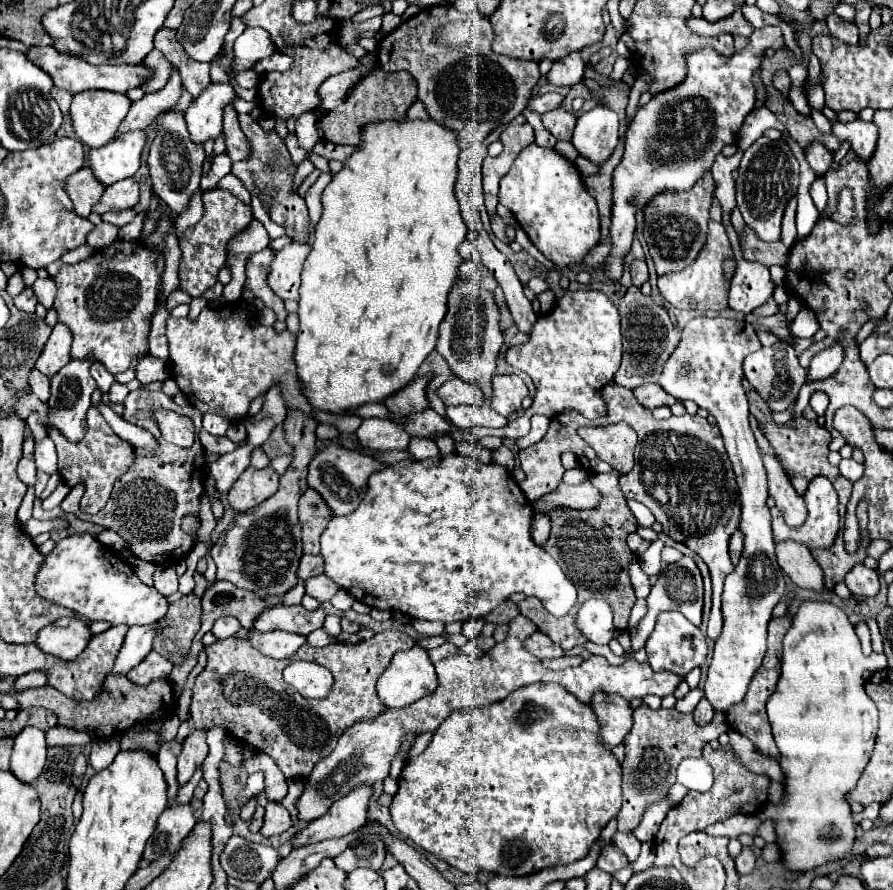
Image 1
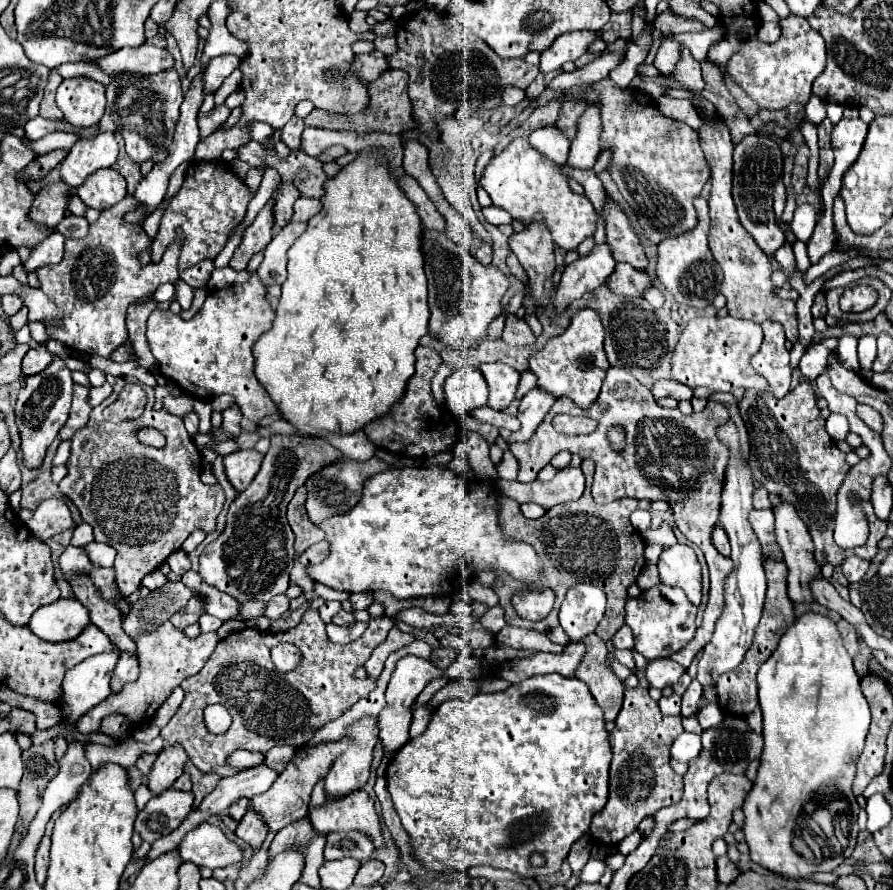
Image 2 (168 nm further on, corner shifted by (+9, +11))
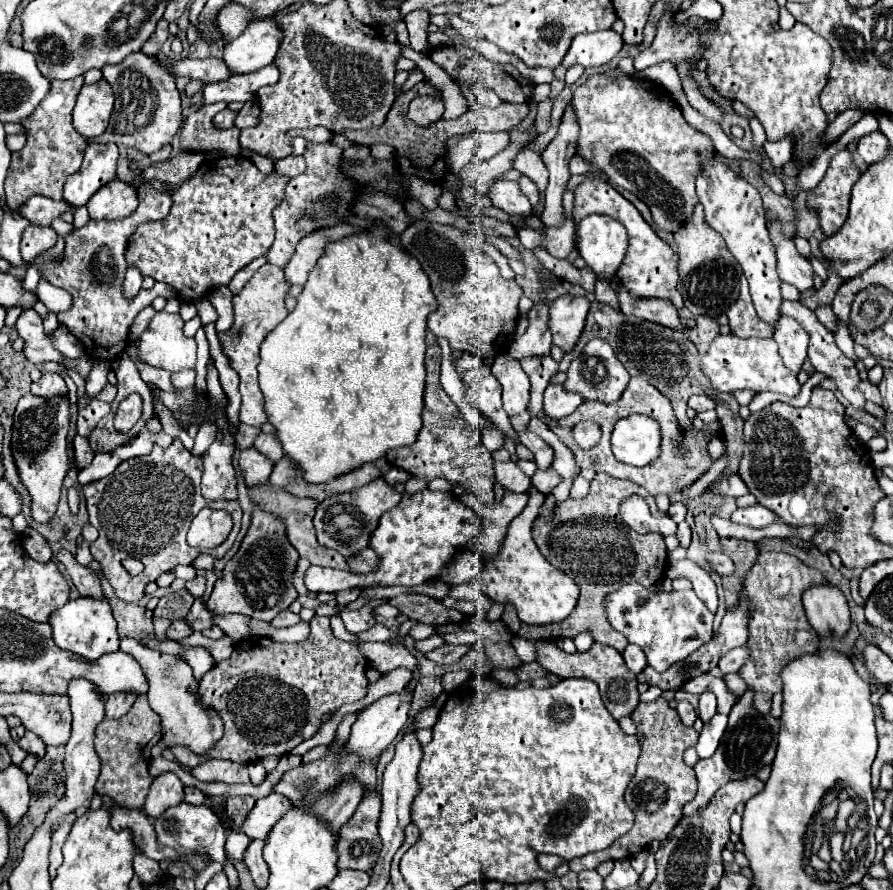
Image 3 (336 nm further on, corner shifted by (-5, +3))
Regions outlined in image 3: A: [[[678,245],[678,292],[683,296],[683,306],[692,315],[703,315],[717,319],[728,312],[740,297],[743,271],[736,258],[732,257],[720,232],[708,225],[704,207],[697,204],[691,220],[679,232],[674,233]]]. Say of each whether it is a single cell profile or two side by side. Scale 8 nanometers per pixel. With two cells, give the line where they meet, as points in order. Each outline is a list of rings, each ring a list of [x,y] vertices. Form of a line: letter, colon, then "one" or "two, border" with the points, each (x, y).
A: one

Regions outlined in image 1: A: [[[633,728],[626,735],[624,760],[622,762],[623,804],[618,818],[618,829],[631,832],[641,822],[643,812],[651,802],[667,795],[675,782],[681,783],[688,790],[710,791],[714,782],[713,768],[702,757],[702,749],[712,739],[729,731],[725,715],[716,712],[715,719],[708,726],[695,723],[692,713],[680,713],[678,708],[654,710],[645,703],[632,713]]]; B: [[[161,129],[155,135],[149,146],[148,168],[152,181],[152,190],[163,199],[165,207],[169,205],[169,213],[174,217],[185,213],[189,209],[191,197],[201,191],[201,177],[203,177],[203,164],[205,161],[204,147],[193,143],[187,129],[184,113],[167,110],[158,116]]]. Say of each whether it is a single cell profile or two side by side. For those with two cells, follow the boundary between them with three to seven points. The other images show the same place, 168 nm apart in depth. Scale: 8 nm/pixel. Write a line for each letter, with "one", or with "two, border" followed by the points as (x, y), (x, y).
A: two, border (701, 757), (686, 757), (676, 767), (676, 781)
B: one

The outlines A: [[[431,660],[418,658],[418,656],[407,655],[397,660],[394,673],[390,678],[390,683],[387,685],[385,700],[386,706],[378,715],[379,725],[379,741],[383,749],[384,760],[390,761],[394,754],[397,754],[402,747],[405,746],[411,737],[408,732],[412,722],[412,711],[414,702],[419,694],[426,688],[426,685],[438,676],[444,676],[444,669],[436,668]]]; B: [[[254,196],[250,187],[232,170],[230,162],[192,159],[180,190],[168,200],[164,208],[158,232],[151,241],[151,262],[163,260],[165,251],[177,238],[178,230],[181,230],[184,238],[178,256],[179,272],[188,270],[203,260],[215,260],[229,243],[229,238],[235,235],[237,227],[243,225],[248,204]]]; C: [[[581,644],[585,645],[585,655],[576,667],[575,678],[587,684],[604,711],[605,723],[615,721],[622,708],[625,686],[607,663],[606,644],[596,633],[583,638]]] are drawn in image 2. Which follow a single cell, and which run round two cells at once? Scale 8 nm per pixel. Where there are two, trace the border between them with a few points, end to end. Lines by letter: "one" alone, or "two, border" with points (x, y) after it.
A: one
B: one
C: one

